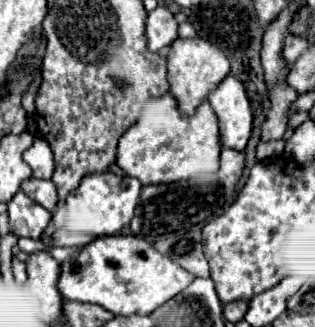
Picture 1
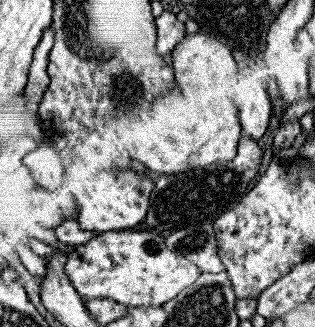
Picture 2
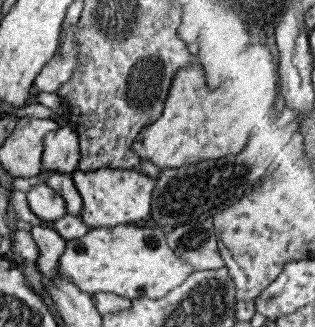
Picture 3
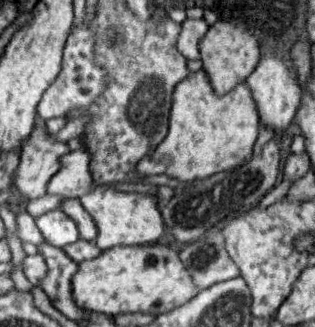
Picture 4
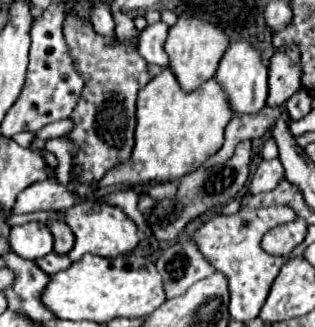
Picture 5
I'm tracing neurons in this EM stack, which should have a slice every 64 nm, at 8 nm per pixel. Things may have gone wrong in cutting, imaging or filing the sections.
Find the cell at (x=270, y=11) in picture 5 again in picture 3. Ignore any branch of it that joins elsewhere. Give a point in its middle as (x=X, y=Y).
(x=314, y=15)

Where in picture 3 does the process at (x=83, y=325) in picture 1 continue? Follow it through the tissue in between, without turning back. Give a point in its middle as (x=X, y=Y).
(x=107, y=303)

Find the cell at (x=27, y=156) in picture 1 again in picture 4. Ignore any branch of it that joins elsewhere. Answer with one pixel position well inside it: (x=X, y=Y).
(x=74, y=180)

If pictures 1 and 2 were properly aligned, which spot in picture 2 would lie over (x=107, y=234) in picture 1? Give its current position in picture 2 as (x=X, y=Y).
(x=121, y=227)

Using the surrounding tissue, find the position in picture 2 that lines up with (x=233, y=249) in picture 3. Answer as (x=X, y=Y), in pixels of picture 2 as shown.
(x=233, y=251)

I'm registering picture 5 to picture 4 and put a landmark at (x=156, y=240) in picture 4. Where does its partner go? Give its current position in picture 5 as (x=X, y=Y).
(x=130, y=246)

